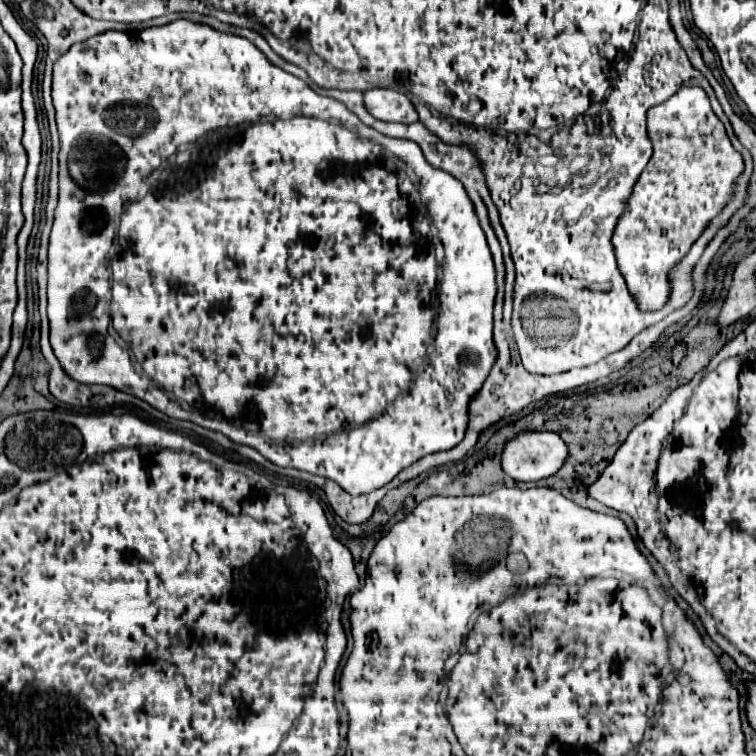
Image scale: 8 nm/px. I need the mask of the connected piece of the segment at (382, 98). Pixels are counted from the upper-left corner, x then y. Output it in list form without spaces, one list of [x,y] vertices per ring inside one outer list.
[[[369,88],[363,92],[363,104],[371,116],[385,122],[413,124],[417,122],[417,112],[407,96],[387,90],[387,88]]]

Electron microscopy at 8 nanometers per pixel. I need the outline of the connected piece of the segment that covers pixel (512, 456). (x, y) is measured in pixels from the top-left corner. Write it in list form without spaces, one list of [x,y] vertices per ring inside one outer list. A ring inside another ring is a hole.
[[[521,430],[515,438],[509,438],[501,452],[501,468],[517,482],[537,482],[553,476],[567,458],[567,446],[559,434],[549,430]]]

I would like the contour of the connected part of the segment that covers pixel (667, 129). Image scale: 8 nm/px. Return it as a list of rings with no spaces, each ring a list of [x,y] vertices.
[[[685,86],[667,102],[651,108],[647,112],[647,130],[649,140],[653,144],[653,156],[633,188],[627,212],[619,218],[619,224],[613,234],[613,246],[619,270],[625,276],[627,286],[639,308],[659,310],[669,296],[669,268],[687,254],[687,250],[699,238],[707,222],[723,210],[731,196],[735,178],[743,172],[743,158],[731,146],[721,120],[709,106],[705,90],[697,86]]]

